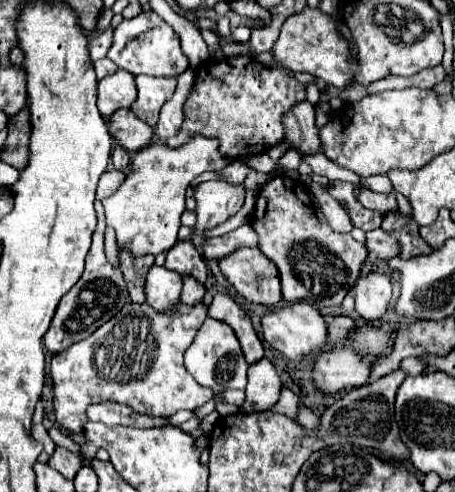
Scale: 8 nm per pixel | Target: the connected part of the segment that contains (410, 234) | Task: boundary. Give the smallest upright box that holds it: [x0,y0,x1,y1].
[382,213,434,259]

